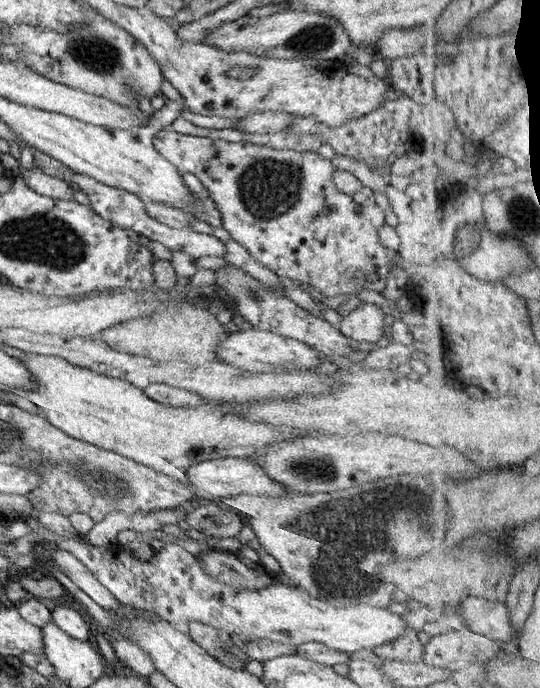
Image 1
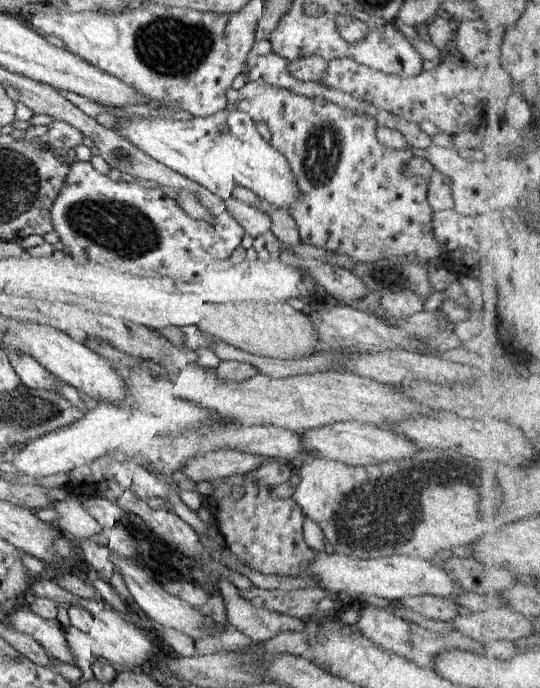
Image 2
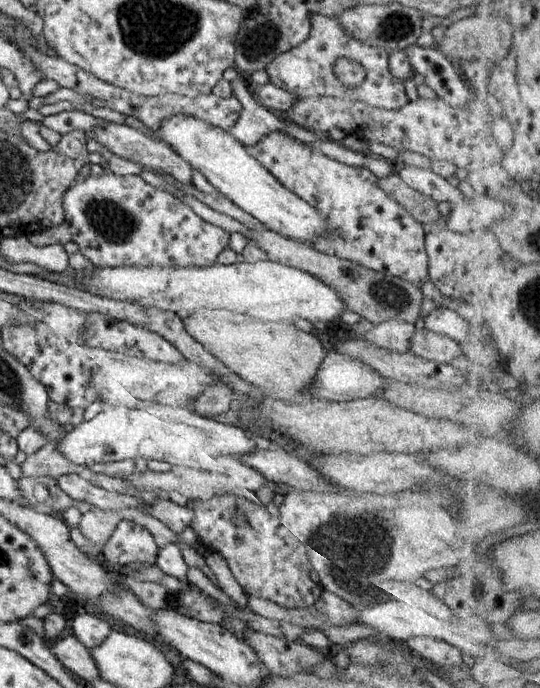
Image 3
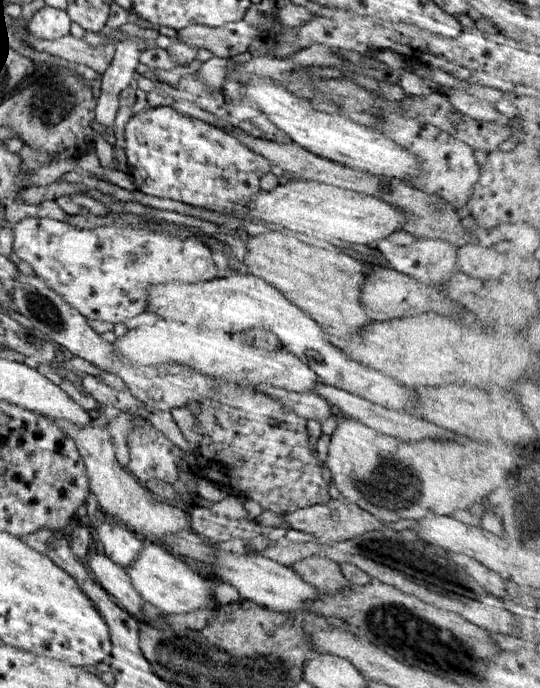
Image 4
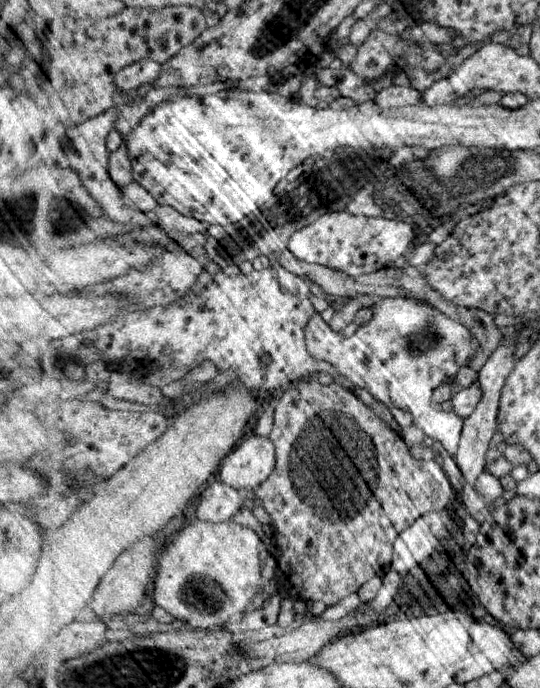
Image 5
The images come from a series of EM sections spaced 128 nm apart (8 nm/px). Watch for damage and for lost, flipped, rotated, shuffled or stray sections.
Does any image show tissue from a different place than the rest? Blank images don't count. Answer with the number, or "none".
none

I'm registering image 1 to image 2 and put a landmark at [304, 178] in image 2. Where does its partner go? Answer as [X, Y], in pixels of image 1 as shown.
[251, 211]

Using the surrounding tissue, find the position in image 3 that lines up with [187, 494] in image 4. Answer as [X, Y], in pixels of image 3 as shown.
[168, 577]

